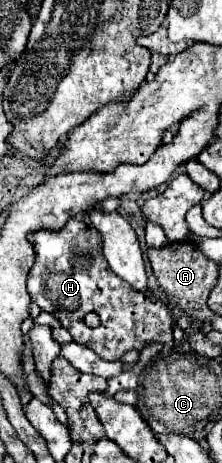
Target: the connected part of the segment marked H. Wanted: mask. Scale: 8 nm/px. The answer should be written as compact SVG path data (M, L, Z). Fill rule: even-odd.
M72 217L62 229L36 231L30 233L28 239L36 253L36 263L28 273L28 293L42 311L52 313L62 323L62 327L72 333L76 343L90 347L104 361L118 361L126 351L130 349L140 351L150 341L162 341L164 345L172 345L172 325L174 325L172 309L164 301L160 301L152 291L136 291L126 281L116 277L116 273L110 271L102 255L102 237L86 219ZM88 313L96 313L100 317L98 327L88 327L84 323L84 317Z

